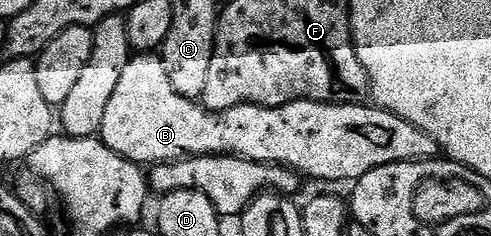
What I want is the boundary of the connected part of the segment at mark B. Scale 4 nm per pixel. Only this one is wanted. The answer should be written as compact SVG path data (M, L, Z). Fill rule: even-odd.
M159 55L132 56L113 90L113 99L109 99L101 140L114 153L140 167L163 165L166 161L180 161L183 157L240 157L262 165L282 165L315 181L348 183L358 181L377 167L402 161L434 161L441 153L433 135L425 135L425 131L413 127L413 123L395 113L367 103L337 105L330 101L294 101L280 109L264 105L238 105L224 113L211 113L199 101L190 101L173 91L173 83L169 83L165 63Z

